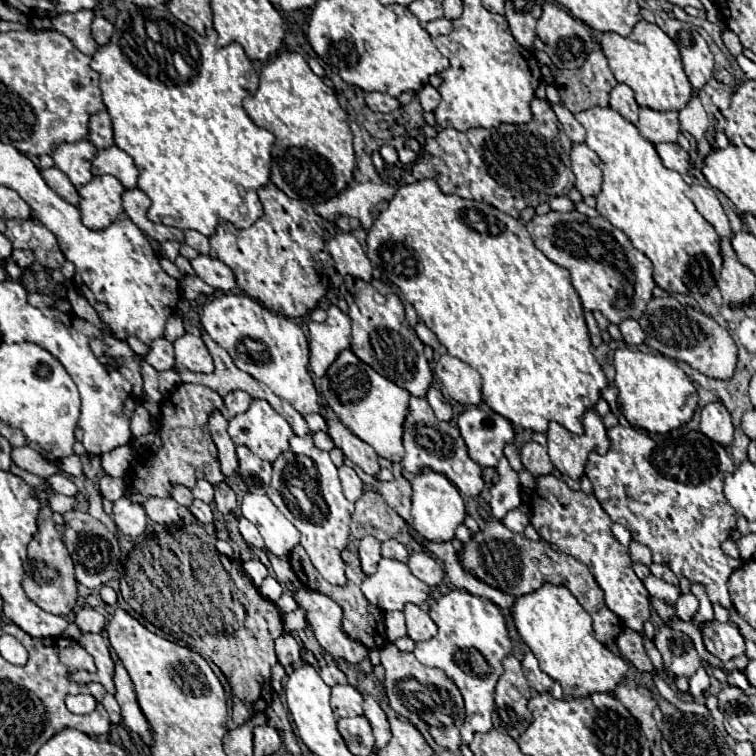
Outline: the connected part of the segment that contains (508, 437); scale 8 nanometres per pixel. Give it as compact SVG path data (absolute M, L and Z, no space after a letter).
M469 408L459 414L457 424L469 458L483 468L495 468L503 458L505 444L511 444L515 440L511 422L493 410Z

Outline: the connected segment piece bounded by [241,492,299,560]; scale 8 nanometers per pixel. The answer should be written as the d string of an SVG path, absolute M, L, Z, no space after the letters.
M247 492L241 502L243 516L257 526L267 550L275 556L287 560L293 546L299 542L299 530L273 506L273 502L263 494Z

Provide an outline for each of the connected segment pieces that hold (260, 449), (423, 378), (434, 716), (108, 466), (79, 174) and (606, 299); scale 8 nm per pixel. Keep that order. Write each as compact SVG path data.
M251 400L251 406L243 414L229 420L229 436L235 444L247 446L259 458L275 462L287 450L293 430L267 400Z
M355 280L355 286L347 294L349 318L351 318L351 350L353 354L367 362L387 380L405 388L417 398L425 398L427 388L433 380L431 368L423 356L423 342L417 338L415 330L405 320L403 302L397 292L381 280Z
M393 646L381 648L381 664L385 668L383 686L389 698L389 706L397 714L405 716L419 730L429 732L439 746L451 752L459 752L461 746L459 728L465 720L465 708L461 692L455 686L455 682L451 682L451 678L447 678L443 670L425 666L411 652L401 652Z
M119 446L107 454L101 456L101 468L105 474L109 476L125 476L129 472L129 468L133 468L135 462L135 452L133 448L127 446Z
M79 140L79 142L65 142L57 146L53 152L53 162L55 166L69 176L73 186L83 186L87 184L93 174L91 174L91 160L95 156L97 148L89 140Z
M551 210L543 216L533 216L525 226L535 246L545 256L569 270L573 288L577 290L585 310L599 310L611 324L619 324L627 318L639 320L643 316L655 288L651 278L651 260L635 250L631 240L619 228L611 226L603 216L589 218L577 210L567 214Z

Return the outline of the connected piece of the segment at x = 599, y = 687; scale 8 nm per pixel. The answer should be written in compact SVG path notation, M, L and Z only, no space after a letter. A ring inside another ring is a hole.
M547 582L539 590L515 598L511 616L521 640L539 660L539 668L561 684L567 698L583 698L593 692L613 692L613 688L625 680L627 662L609 652L593 636L591 616L565 586Z

